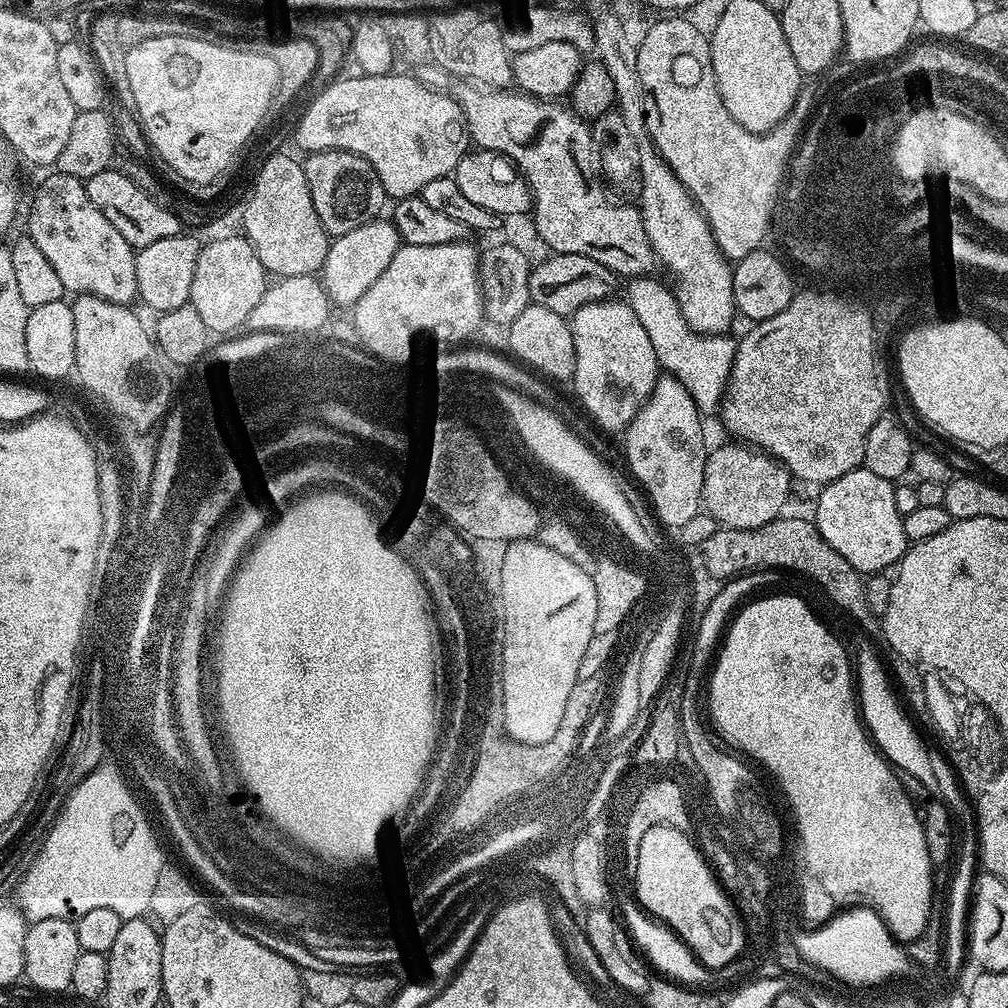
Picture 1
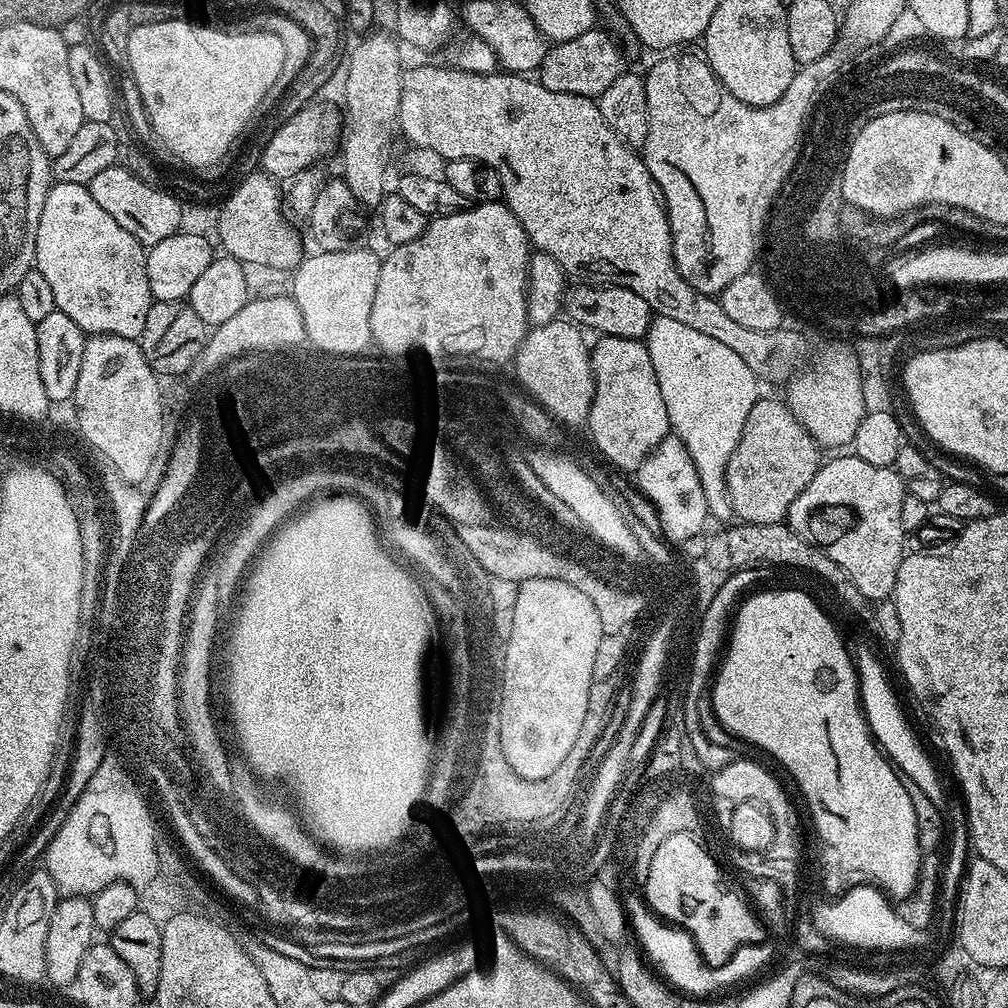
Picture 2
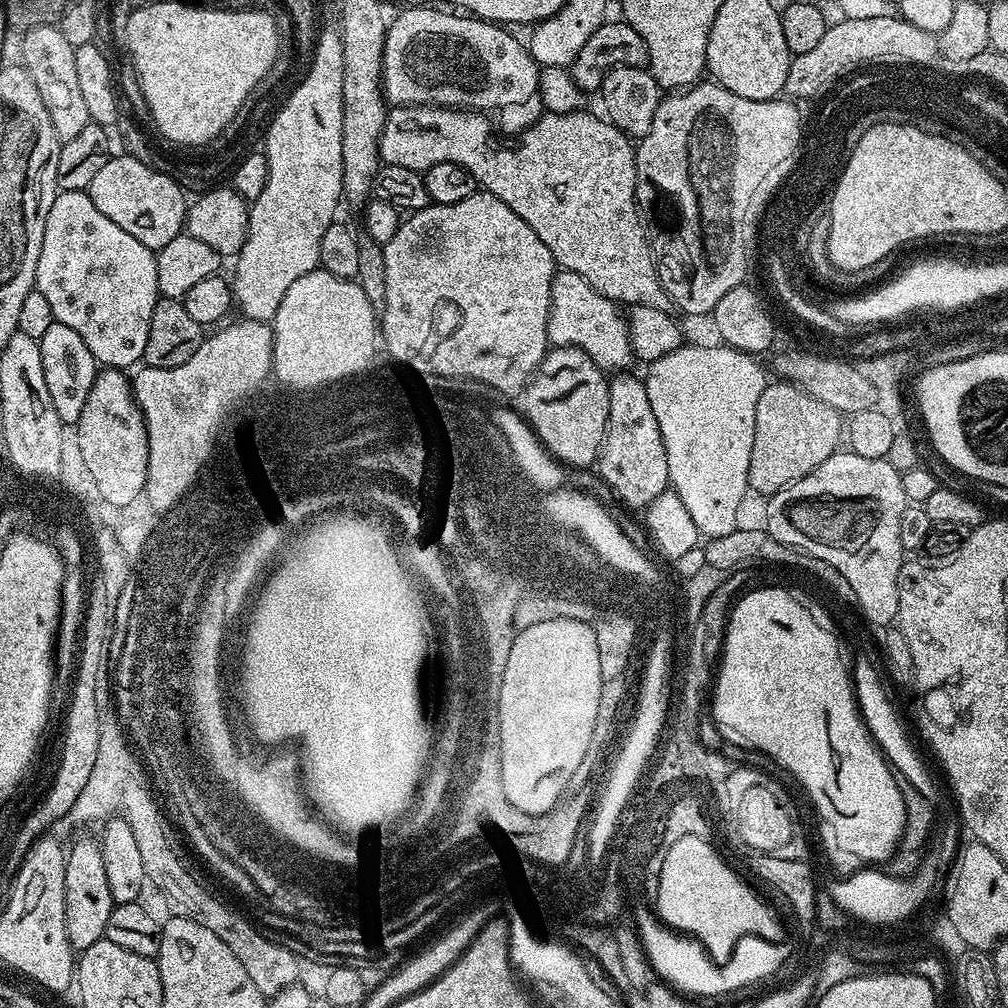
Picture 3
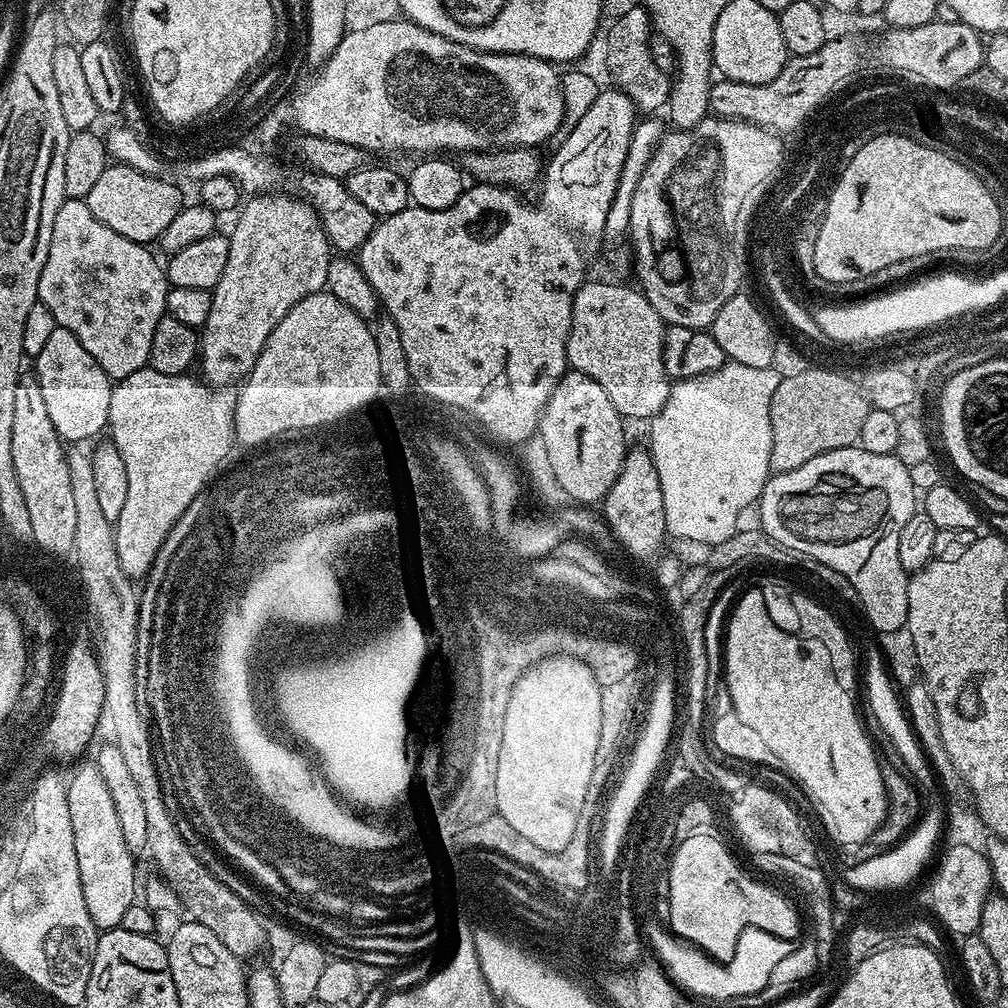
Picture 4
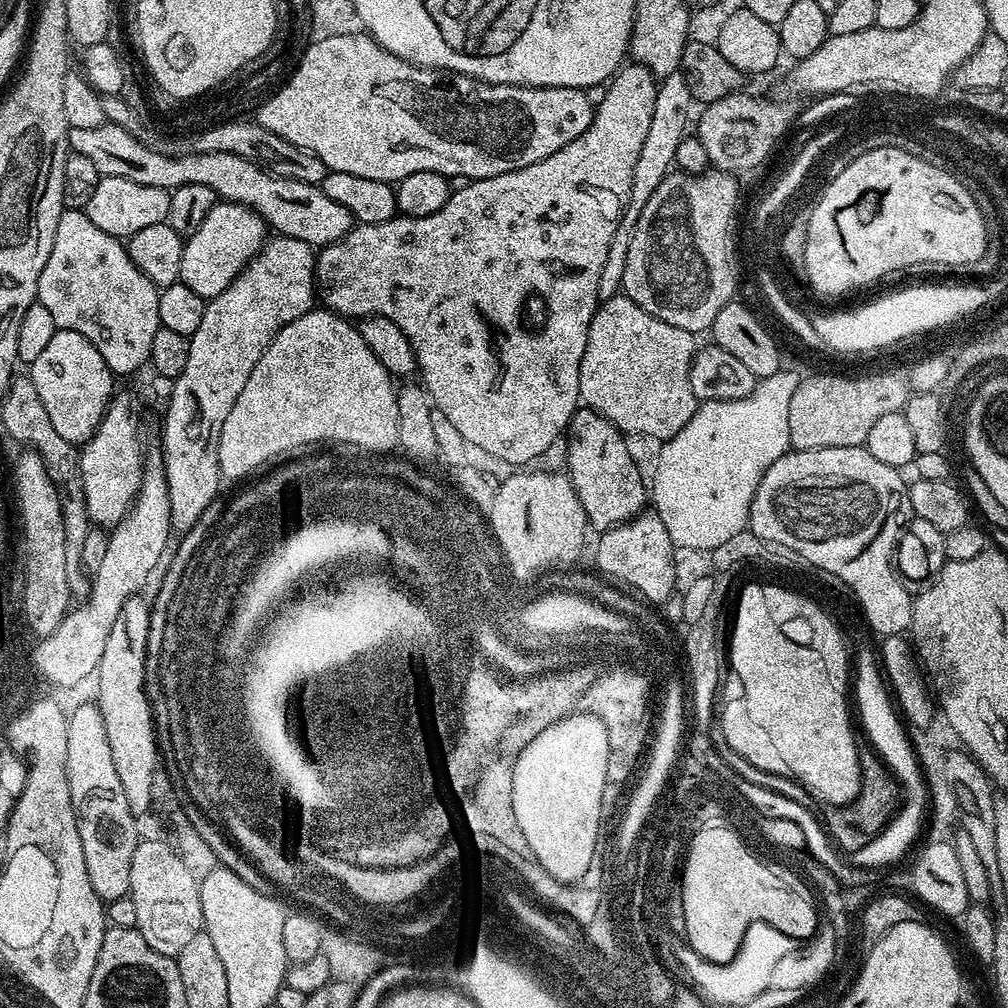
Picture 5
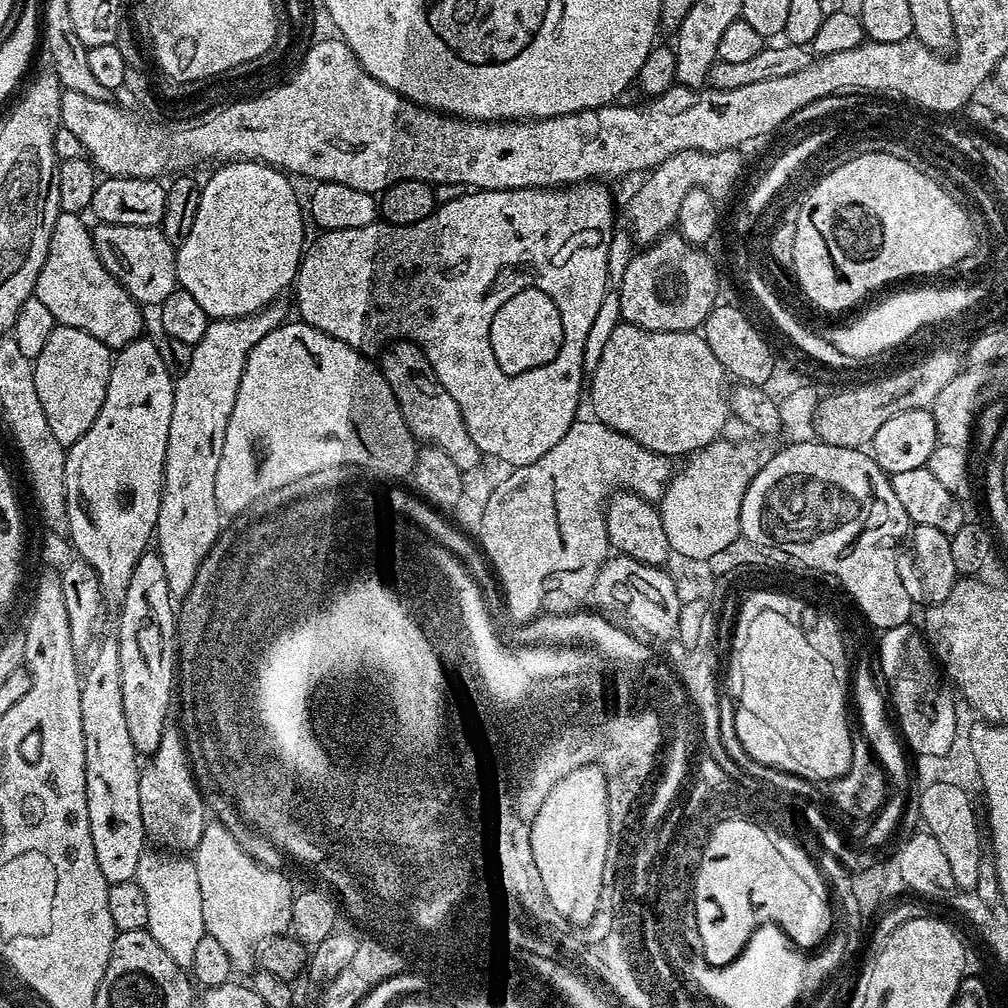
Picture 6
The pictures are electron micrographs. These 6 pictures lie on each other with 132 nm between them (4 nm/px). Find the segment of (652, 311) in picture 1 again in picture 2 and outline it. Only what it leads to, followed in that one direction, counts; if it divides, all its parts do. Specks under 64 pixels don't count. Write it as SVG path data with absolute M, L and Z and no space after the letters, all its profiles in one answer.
M653 315L646 335L650 362L654 362L654 375L658 378L658 390L662 390L662 402L666 402L666 414L671 431L686 446L690 458L694 462L694 470L698 470L698 478L702 482L702 494L706 498L706 506L713 517L733 515L728 501L728 491L724 482L726 466L730 462L730 454L734 454L734 446L738 446L738 438L742 434L742 426L746 426L746 414L756 405L758 381L756 375L722 342L717 342L707 334L685 326L682 322L674 322L674 318Z

